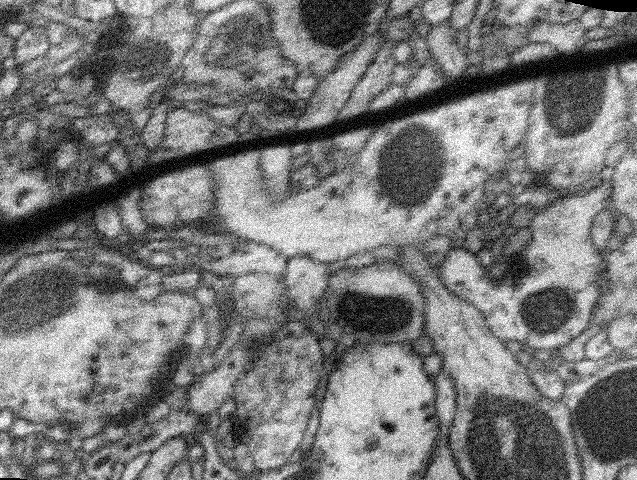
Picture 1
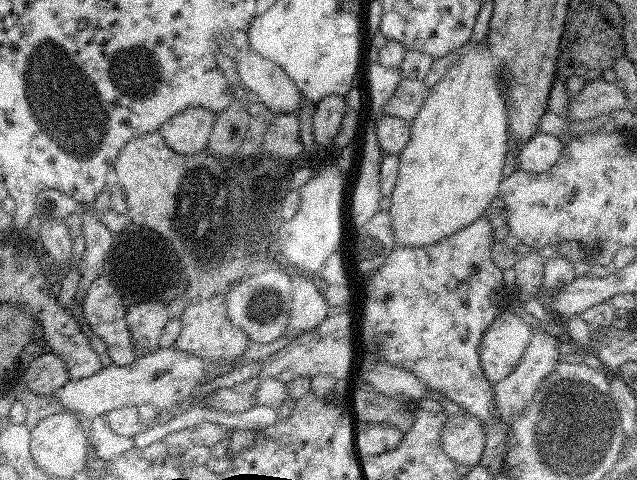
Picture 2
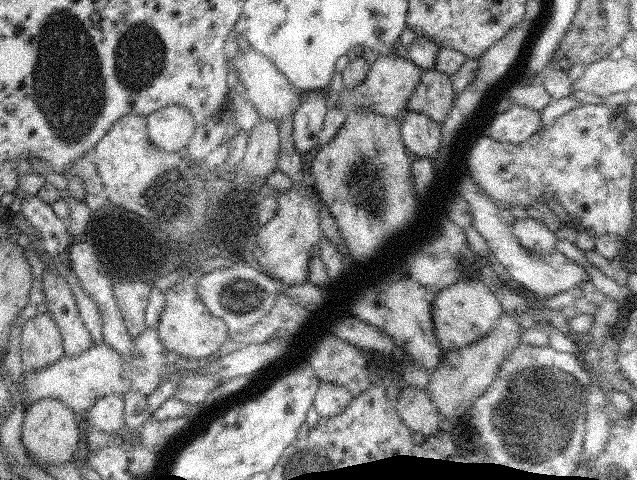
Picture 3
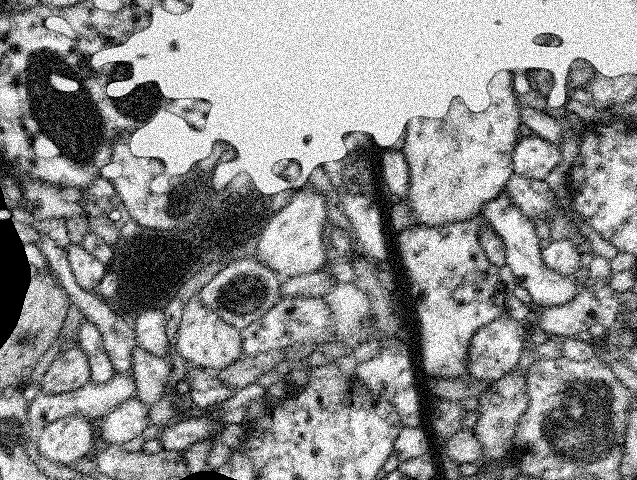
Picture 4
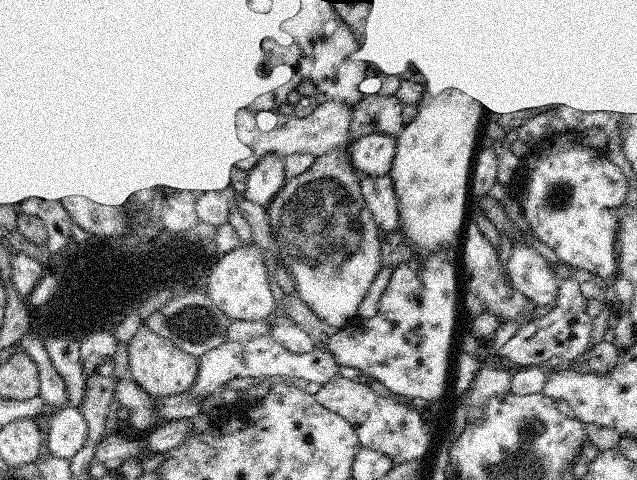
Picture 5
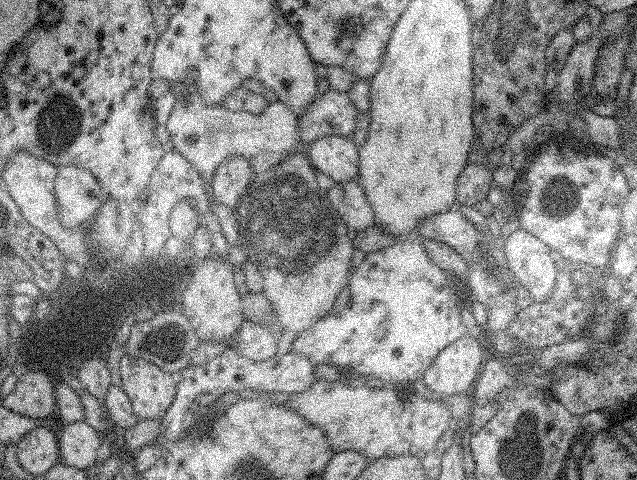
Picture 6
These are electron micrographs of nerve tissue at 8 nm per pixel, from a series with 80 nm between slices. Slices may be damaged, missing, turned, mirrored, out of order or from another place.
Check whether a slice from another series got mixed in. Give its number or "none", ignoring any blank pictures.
1

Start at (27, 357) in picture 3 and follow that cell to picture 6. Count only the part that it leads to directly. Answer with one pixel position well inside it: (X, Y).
(34, 397)

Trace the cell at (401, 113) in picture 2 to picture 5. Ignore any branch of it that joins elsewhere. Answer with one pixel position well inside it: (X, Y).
(382, 114)

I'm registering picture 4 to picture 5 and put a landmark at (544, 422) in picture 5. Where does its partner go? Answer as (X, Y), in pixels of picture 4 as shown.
(606, 390)

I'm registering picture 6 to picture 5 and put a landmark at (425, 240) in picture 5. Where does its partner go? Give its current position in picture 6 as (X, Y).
(390, 235)

